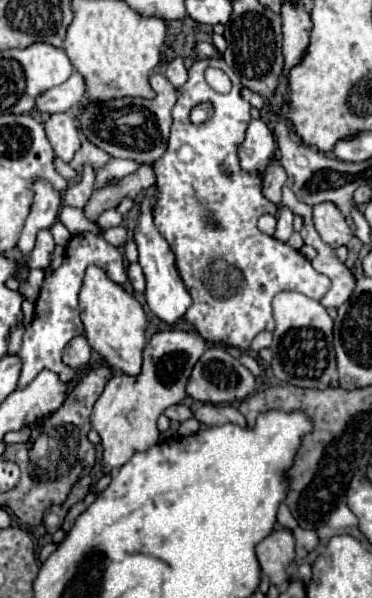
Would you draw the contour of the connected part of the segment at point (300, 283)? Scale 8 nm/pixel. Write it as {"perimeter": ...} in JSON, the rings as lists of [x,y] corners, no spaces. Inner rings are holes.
{"perimeter":[[[222,57],[198,59],[192,65],[188,83],[178,89],[178,101],[172,109],[174,123],[170,129],[168,151],[154,163],[158,179],[154,225],[176,253],[176,267],[194,299],[192,307],[186,311],[186,321],[194,325],[210,343],[222,343],[248,351],[258,333],[275,329],[272,299],[276,293],[300,289],[300,293],[310,299],[322,299],[330,289],[330,279],[318,273],[300,251],[292,249],[288,243],[264,235],[256,227],[260,215],[274,215],[278,207],[262,195],[262,177],[240,169],[238,147],[244,141],[252,119],[252,107],[240,91],[242,83],[238,75]],[[206,67],[218,67],[232,79],[232,91],[228,95],[216,93],[206,83]],[[198,103],[210,103],[214,107],[212,117],[202,125],[194,125],[190,121],[190,111]],[[222,163],[230,167],[230,177],[222,175]],[[208,213],[216,217],[214,223],[206,219]],[[236,285],[242,285],[240,293],[234,291]]]}

